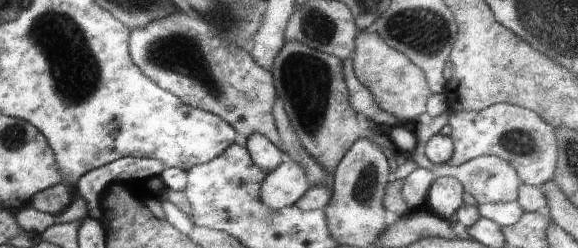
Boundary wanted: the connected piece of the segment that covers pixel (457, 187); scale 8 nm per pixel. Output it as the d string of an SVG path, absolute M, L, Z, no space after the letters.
M440 176L431 185L424 208L443 219L449 218L460 209L462 199L464 189L458 179L452 176Z

